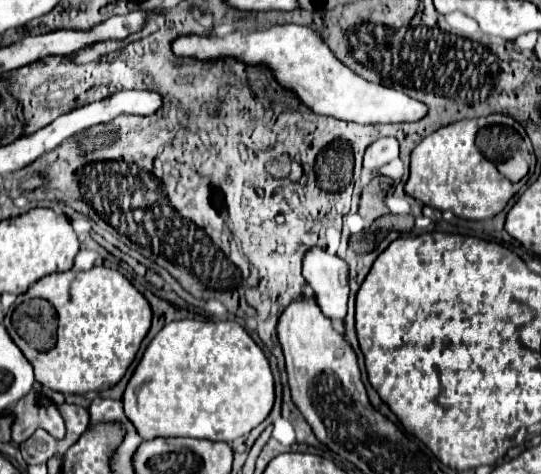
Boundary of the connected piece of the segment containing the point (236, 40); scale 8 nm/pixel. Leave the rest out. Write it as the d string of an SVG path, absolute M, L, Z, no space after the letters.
M275 25L265 31L251 33L243 37L241 33L229 33L225 37L197 37L187 35L173 41L173 51L183 57L197 57L197 59L217 59L217 57L237 57L243 59L247 65L267 65L277 81L297 93L297 97L311 107L319 115L329 115L341 121L353 121L363 125L375 123L405 123L405 121L419 121L427 107L419 101L407 97L401 91L375 85L353 73L345 67L329 47L321 41L319 33L309 27L301 25Z

